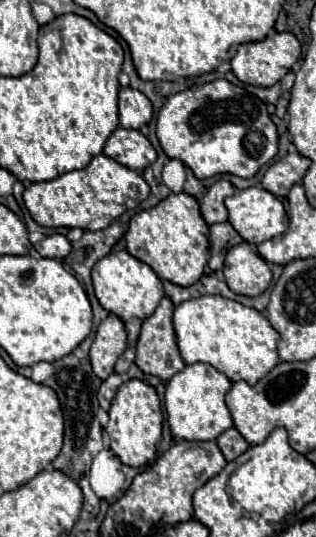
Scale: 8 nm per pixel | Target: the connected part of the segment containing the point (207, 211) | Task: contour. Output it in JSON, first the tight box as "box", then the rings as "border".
{"box":[200,180,236,224],"border":[[[218,180],[210,186],[208,194],[204,196],[200,210],[206,220],[206,224],[216,224],[216,222],[226,222],[228,220],[228,210],[224,206],[224,198],[234,194],[236,188],[228,180]]]}

